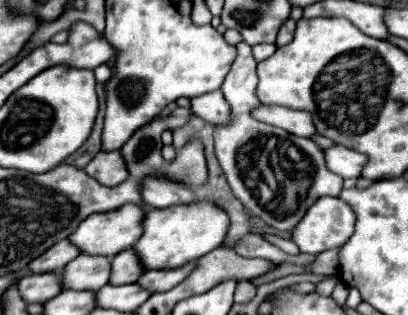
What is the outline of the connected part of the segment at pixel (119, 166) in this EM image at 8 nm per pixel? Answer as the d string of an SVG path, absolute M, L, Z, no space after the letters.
M100 151L86 165L84 171L104 187L116 187L128 179L128 171L126 171L124 159L120 157L120 151L110 151L110 153Z

